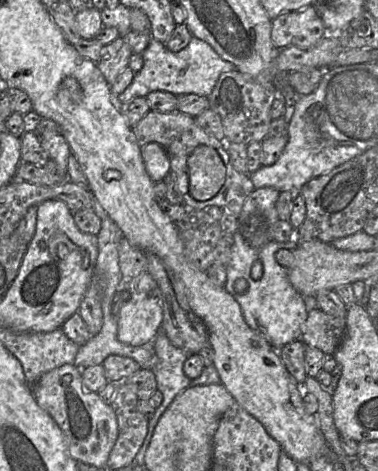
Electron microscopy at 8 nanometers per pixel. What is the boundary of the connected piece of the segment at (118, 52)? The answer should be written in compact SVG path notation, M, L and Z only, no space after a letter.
M118 36L110 44L103 46L96 64L109 85L115 81L122 70L128 67L132 54L131 47L123 36Z

